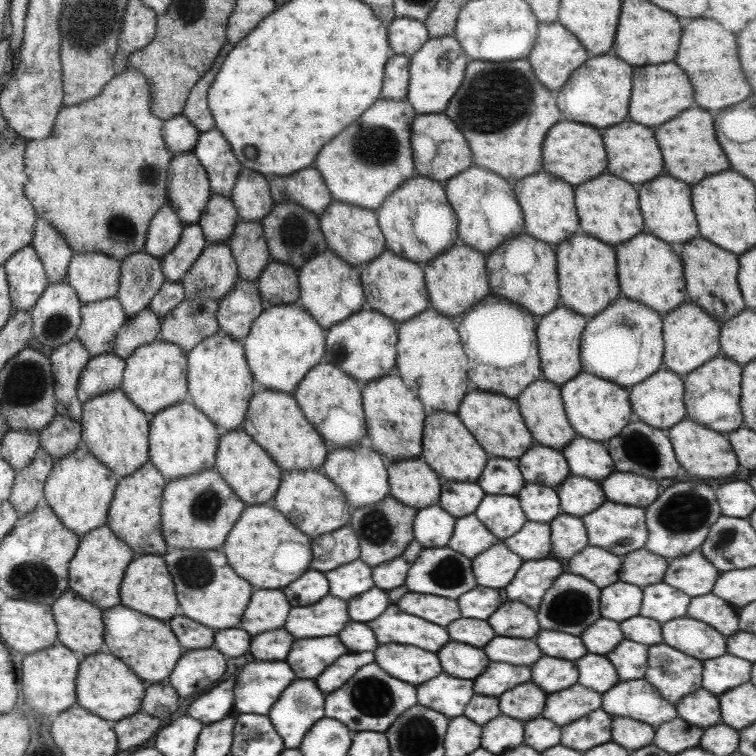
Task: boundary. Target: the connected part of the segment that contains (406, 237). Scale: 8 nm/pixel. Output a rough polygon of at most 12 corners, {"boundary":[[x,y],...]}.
{"boundary":[[414,175],[375,213],[386,250],[413,263],[459,243],[442,183]]}

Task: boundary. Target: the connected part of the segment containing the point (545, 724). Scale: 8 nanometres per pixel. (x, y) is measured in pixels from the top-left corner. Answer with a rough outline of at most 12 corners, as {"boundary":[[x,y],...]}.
{"boundary":[[538,717],[525,721],[523,745],[538,753],[560,744],[560,727]]}

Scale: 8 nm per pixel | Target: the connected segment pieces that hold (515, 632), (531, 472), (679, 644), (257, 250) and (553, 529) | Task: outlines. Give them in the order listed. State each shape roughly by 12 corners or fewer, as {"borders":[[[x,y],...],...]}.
{"borders":[[[505,602],[487,624],[497,636],[533,639],[535,612]],[[533,444],[516,462],[527,484],[556,489],[569,475],[560,451]],[[685,616],[660,626],[662,642],[704,661],[726,653],[723,636]],[[238,220],[226,244],[238,278],[270,261],[260,221]],[[560,512],[548,525],[553,557],[568,561],[588,545],[580,517]]]}

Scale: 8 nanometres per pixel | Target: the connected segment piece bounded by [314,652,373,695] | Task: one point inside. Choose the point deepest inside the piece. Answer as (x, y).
(332, 677)

